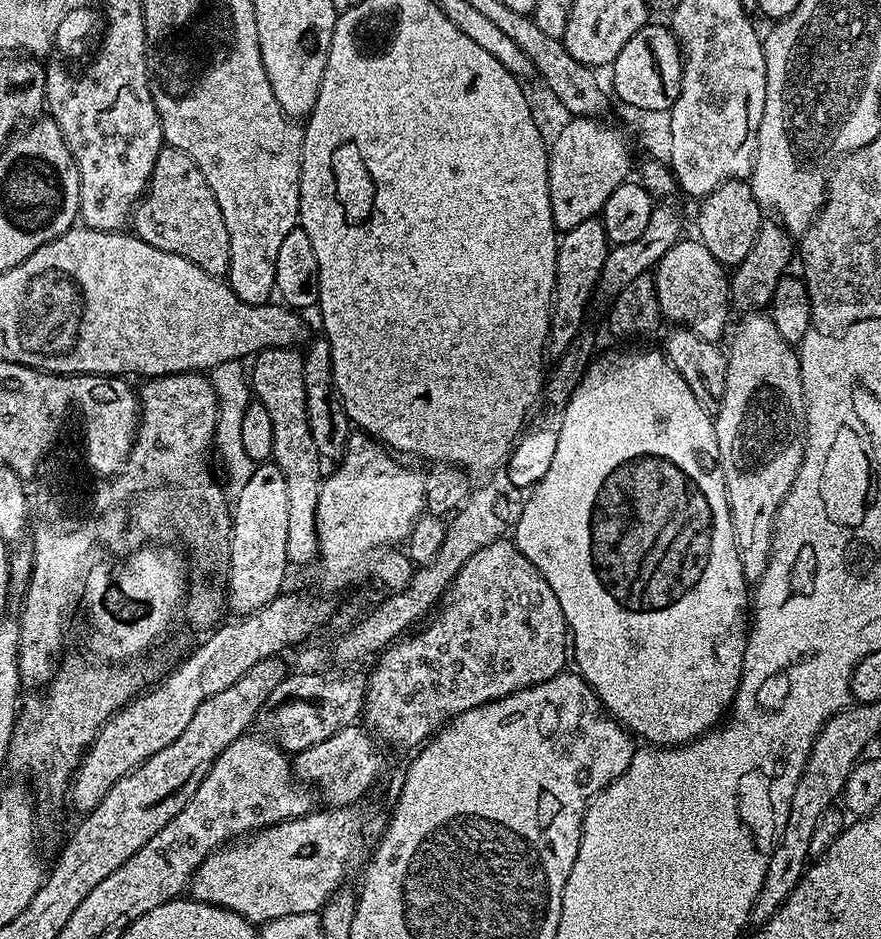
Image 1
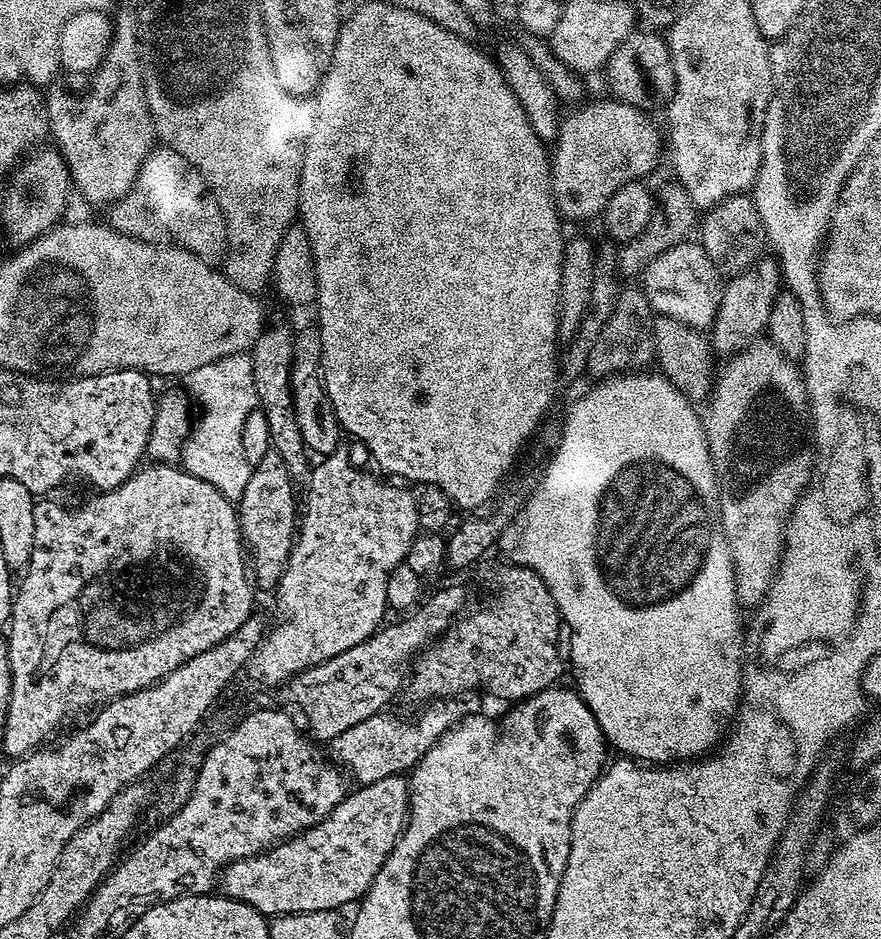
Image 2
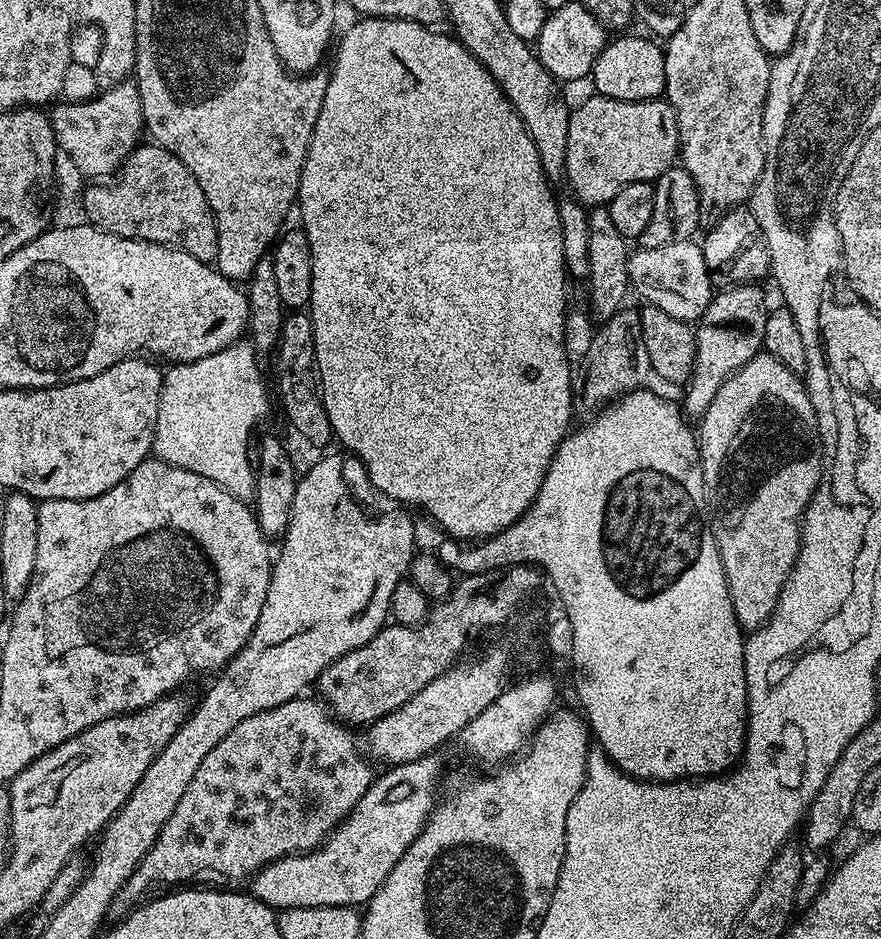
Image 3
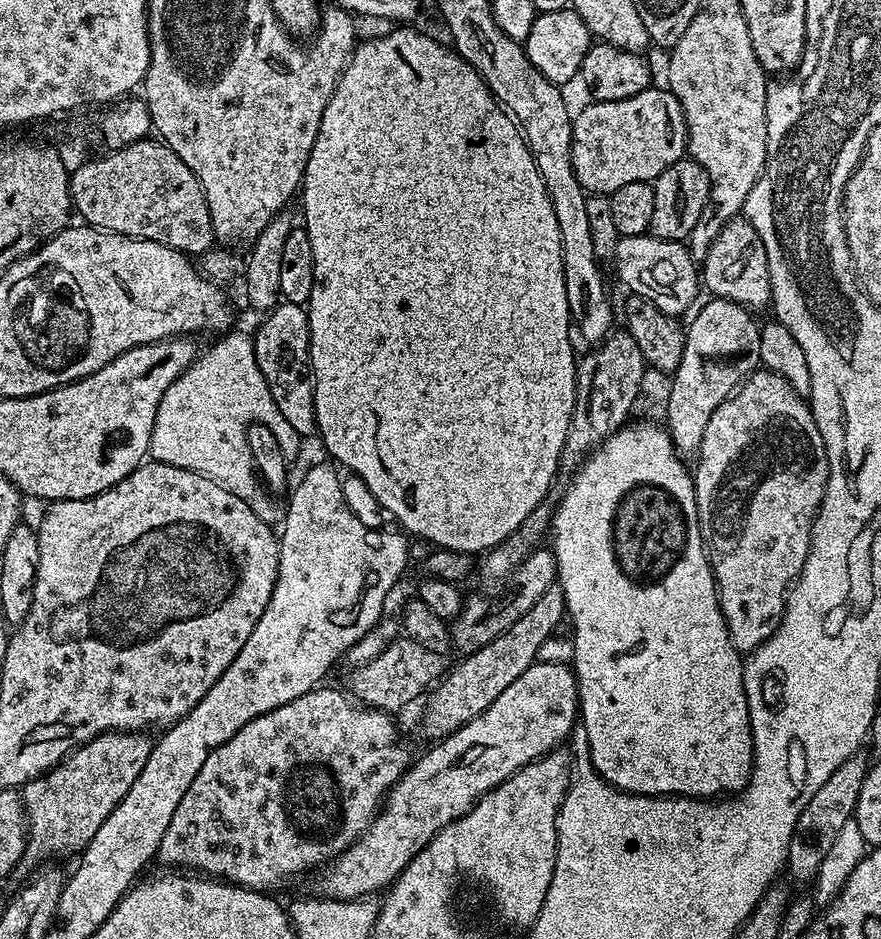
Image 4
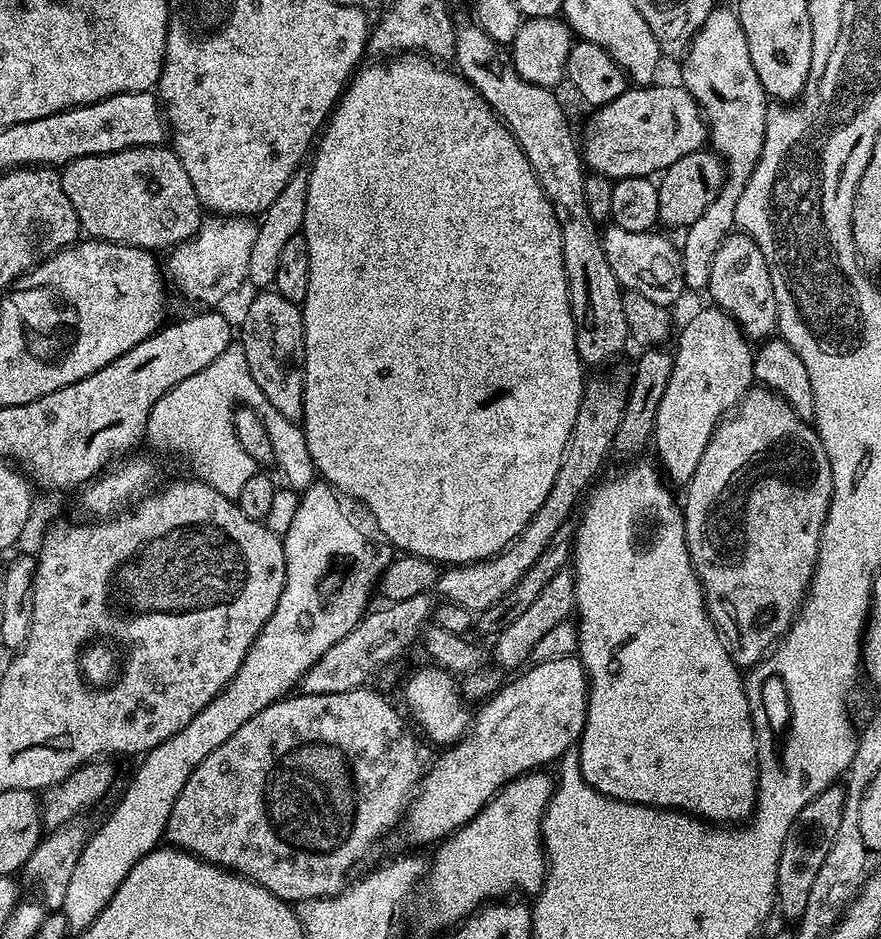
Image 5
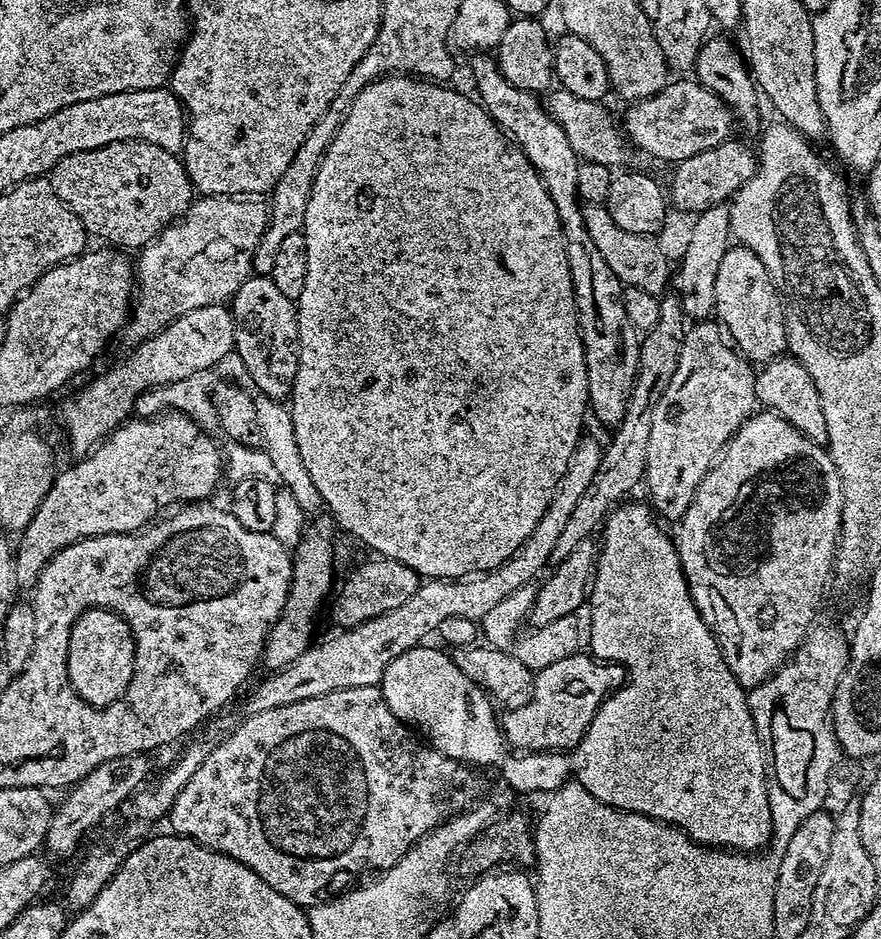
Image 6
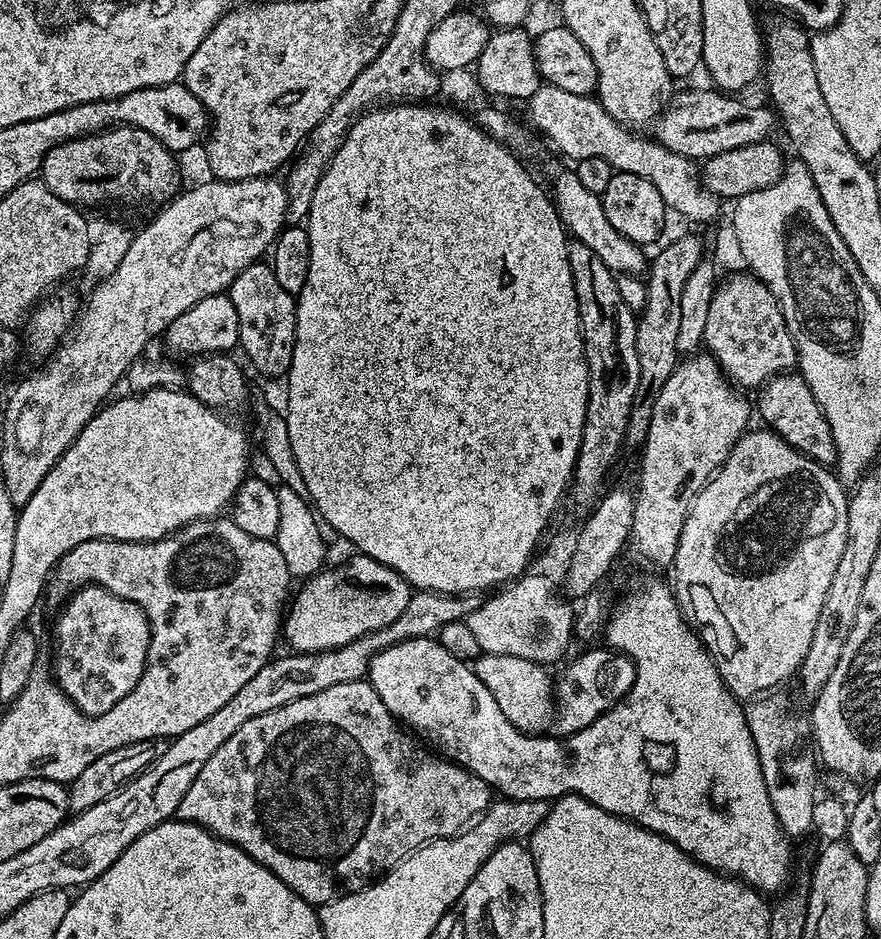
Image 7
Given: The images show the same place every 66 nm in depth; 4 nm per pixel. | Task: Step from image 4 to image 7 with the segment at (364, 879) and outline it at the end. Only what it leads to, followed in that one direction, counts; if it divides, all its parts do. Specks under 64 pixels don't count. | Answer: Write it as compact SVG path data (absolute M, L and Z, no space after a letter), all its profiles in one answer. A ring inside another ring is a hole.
M607 646L592 648L576 656L554 680L554 728L561 737L573 736L590 726L603 712L613 708L634 686L634 662Z

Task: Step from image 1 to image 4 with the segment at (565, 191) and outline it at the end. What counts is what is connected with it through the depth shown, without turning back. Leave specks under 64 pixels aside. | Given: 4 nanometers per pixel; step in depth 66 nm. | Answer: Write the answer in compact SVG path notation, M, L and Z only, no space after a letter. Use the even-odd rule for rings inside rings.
M649 86L630 98L614 102L597 100L572 118L572 161L574 174L588 194L611 194L630 186L630 182L647 184L655 181L663 170L685 157L688 145L688 125L685 122L684 108L667 88Z

